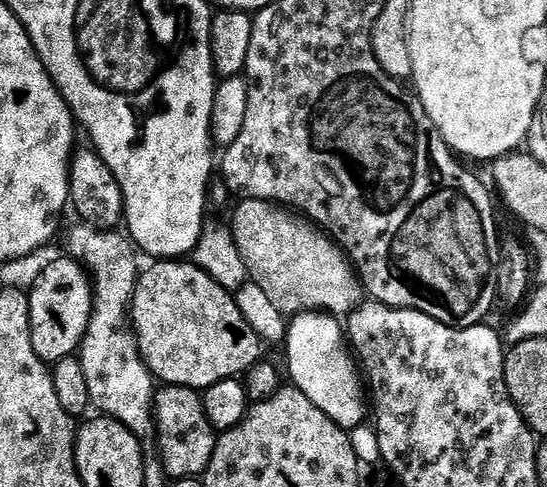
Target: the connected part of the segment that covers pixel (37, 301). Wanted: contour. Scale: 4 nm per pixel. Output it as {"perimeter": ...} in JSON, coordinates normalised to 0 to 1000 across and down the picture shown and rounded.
{"perimeter":[[[137,526],[110,528],[95,536],[73,561],[66,587],[55,593],[59,622],[59,702],[69,721],[69,729],[82,745],[110,741],[148,715],[152,696],[161,686],[161,665],[168,659],[172,641],[172,577],[163,554]]]}

